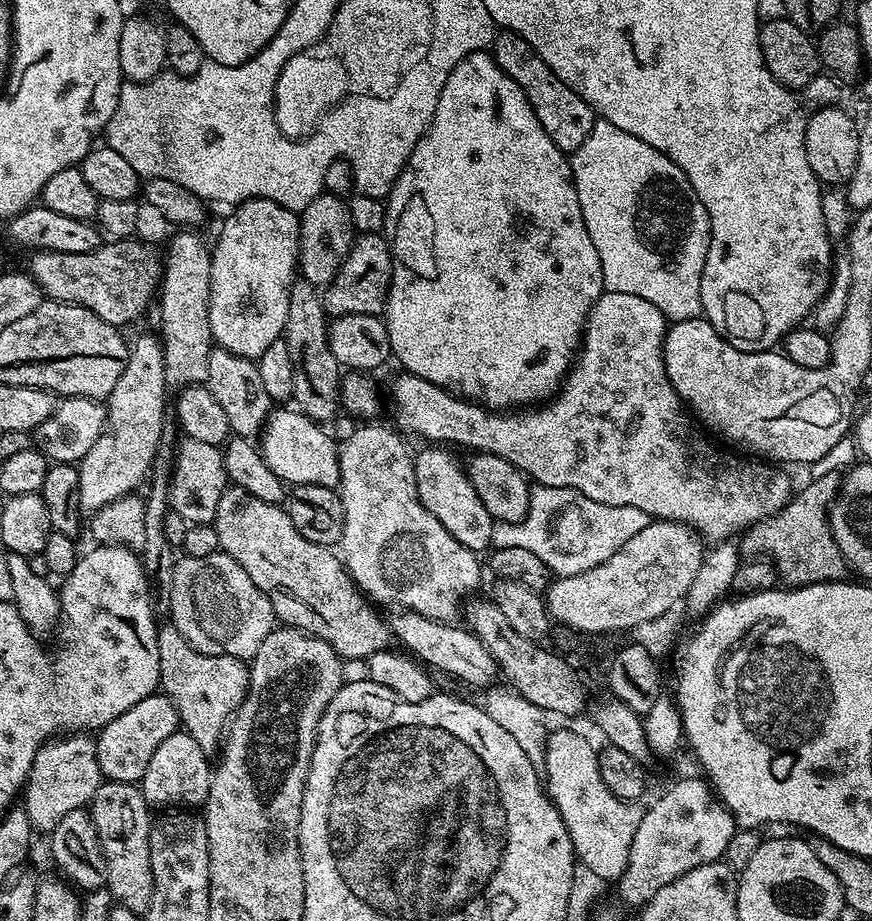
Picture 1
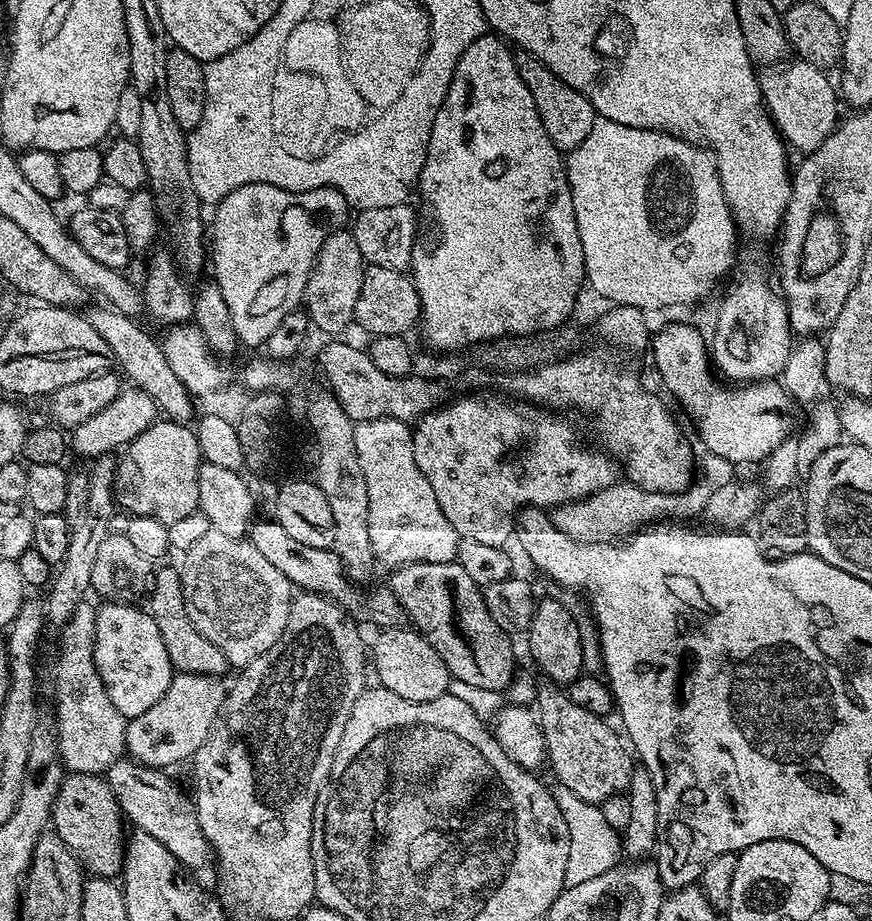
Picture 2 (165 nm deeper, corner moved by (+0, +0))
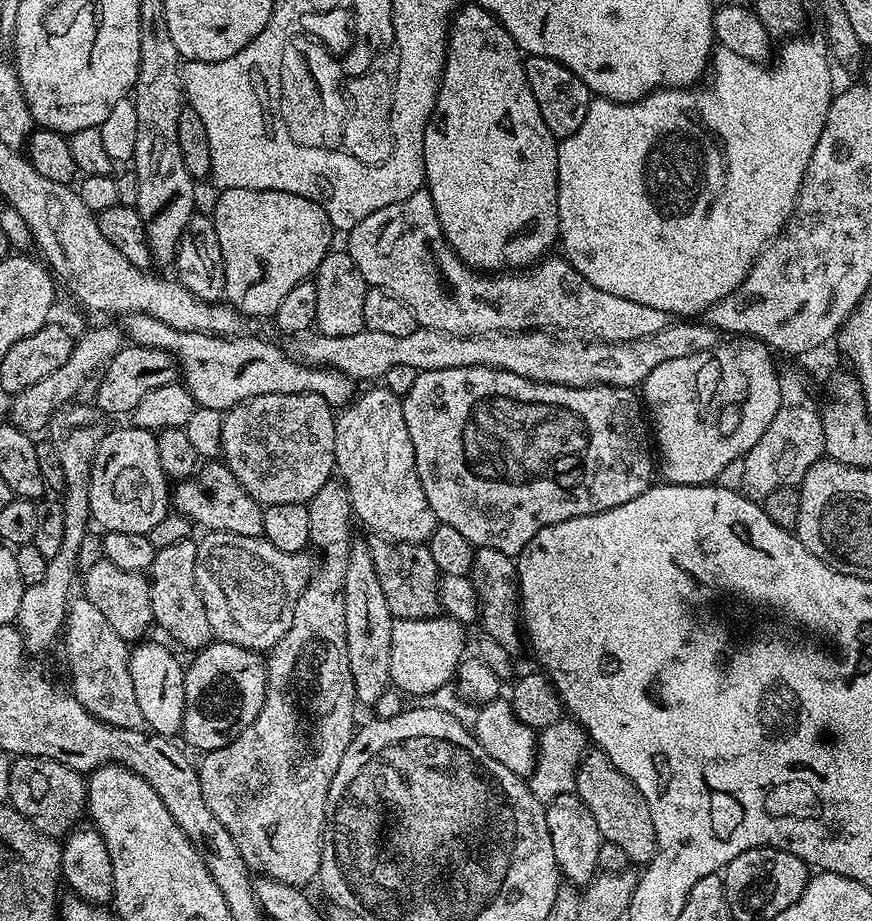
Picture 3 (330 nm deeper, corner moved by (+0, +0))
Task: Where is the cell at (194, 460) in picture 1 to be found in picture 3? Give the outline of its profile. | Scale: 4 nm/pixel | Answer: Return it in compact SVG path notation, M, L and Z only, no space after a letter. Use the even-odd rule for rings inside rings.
M113 427L105 432L102 442L94 454L92 481L88 484L90 510L95 527L96 524L98 526L97 529L104 532L147 536L150 530L154 530L154 525L157 522L162 522L162 518L168 516L174 504L174 492L170 487L170 477L162 468L162 458L158 458L158 442L155 433L148 431L147 428L127 427Z

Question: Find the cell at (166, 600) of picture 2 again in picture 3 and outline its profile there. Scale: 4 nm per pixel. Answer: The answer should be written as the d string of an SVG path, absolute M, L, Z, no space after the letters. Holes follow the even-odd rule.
M189 538L174 542L174 546L158 548L150 569L150 606L155 627L160 627L169 636L169 641L177 640L182 647L191 650L202 649L214 640L210 618L206 618L206 606L202 606L202 594L194 574L196 545L197 541Z

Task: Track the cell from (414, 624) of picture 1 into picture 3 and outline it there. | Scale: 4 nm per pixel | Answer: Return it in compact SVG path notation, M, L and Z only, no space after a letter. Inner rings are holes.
M219 459L201 463L196 473L179 481L174 488L174 508L204 532L229 532L243 536L264 535L264 508L242 490L238 478Z

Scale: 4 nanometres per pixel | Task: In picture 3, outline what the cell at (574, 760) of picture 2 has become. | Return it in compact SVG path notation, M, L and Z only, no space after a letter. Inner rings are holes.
M599 750L589 751L580 761L575 791L596 821L605 843L622 847L631 863L647 865L656 854L657 836L653 818L641 792Z

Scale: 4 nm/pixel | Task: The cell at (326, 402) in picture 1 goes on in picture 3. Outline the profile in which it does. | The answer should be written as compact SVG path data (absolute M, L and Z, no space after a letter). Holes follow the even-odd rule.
M353 539L350 558L346 562L344 583L346 610L346 650L350 658L350 674L354 682L357 705L373 706L383 692L390 688L390 630L393 614L386 606L386 596L374 570L374 558L369 541Z

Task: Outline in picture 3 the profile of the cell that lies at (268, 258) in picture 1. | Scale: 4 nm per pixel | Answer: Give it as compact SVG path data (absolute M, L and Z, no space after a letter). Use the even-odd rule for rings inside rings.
M226 188L219 195L210 215L226 266L227 303L245 317L271 317L282 298L309 279L333 247L328 211L313 200L278 190Z

